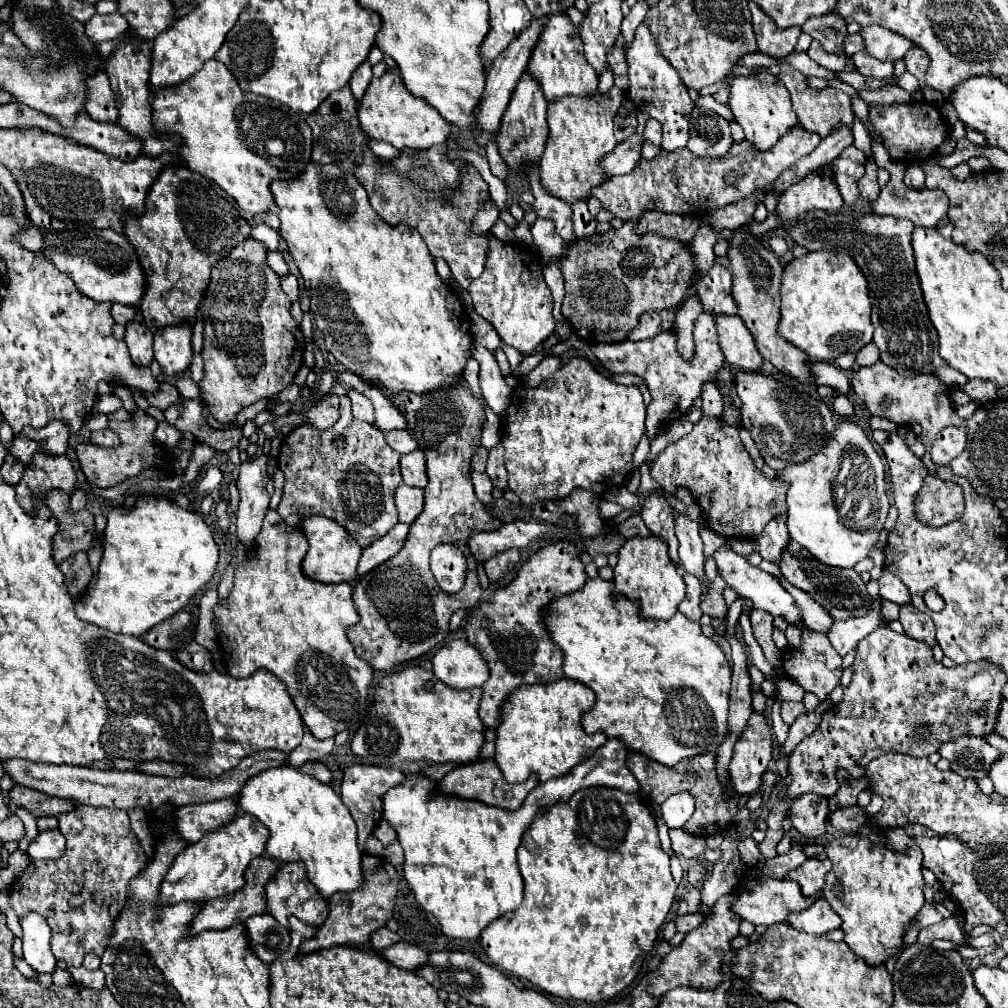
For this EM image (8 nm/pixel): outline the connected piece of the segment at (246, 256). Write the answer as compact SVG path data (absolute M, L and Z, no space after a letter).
M246 239L212 269L212 281L200 311L204 319L204 379L202 399L220 423L236 421L236 415L260 401L276 397L292 381L302 365L304 337L290 315L292 301L280 287L278 275L266 263L266 247Z

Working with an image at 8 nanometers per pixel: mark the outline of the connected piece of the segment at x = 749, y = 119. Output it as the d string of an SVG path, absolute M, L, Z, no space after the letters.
M766 71L752 77L734 77L730 85L730 111L742 125L746 139L758 151L772 149L772 143L776 143L782 135L786 135L790 129L798 125L798 117L792 107L788 89L780 85L776 75L768 75Z

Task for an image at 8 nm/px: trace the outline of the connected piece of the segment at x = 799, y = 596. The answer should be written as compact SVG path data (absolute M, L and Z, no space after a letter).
M780 579L780 583L796 599L796 603L800 603L800 607L804 607L804 623L806 623L806 627L812 629L812 631L826 633L828 627L830 627L830 623L832 623L828 611L824 611L824 607L820 607L812 599L812 595L804 593L804 591L798 591L798 587L792 587L792 583L788 583L786 579Z

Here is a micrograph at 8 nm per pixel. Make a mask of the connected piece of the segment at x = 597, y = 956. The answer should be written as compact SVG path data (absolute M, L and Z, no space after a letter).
M590 787L576 791L570 801L566 803L554 803L552 807L546 807L540 811L534 819L534 823L526 829L522 847L518 847L518 865L520 873L524 877L524 899L518 907L516 913L502 915L500 919L492 921L484 931L482 931L482 947L486 955L504 971L530 981L534 987L538 987L542 993L560 997L560 999L576 999L576 1001L586 1001L586 1003L600 1003L616 997L622 993L634 977L640 973L644 959L650 955L654 941L658 939L658 931L662 923L666 921L666 915L672 907L674 901L674 891L676 883L670 873L670 859L668 855L660 849L660 839L658 839L658 827L648 811L646 805L640 803L636 795L624 795L622 791L616 789L604 789L604 787Z

